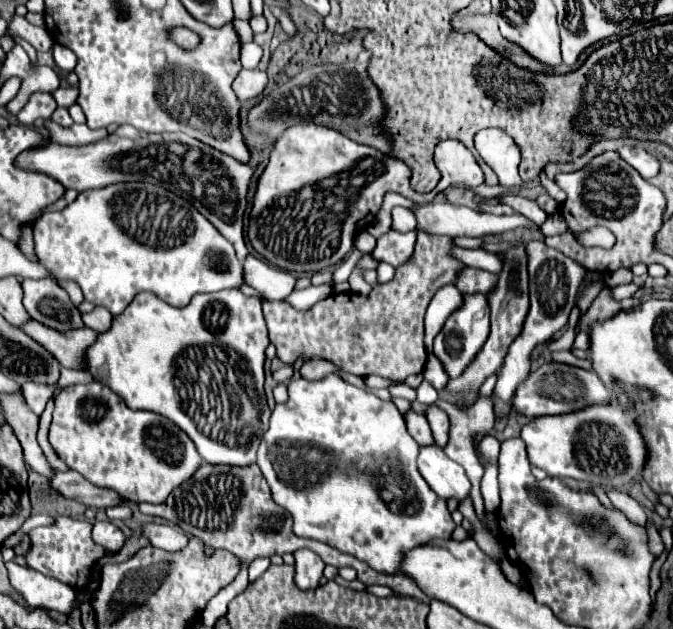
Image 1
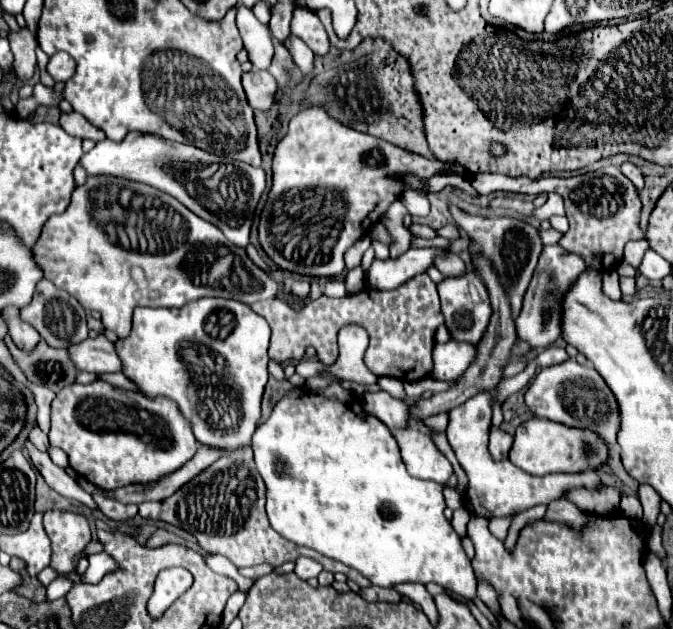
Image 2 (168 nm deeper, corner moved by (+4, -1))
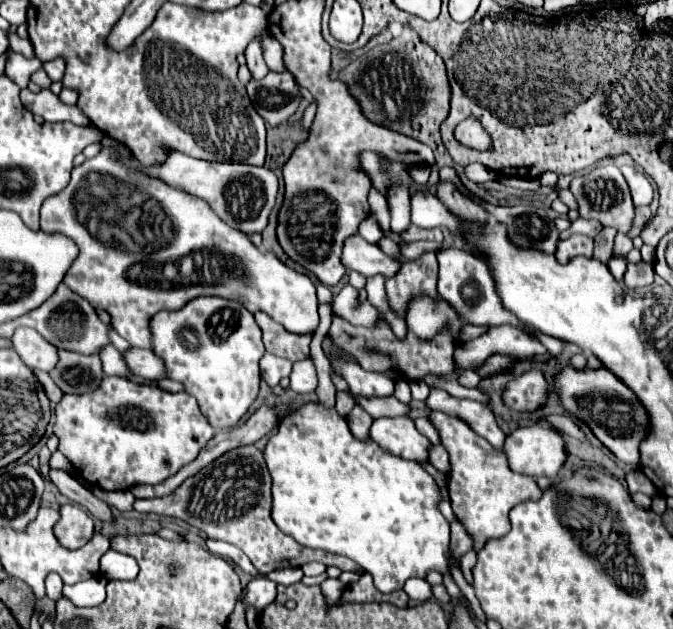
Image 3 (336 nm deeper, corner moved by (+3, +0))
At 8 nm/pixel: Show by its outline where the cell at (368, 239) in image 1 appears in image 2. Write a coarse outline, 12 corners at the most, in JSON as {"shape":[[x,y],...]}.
{"shape":[[368,235],[358,239],[345,253],[350,270],[360,265],[371,246]]}

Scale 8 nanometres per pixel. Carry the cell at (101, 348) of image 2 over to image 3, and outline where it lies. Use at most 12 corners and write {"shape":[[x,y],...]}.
{"shape":[[133,347],[123,357],[135,375],[165,379],[165,363],[153,351]]}

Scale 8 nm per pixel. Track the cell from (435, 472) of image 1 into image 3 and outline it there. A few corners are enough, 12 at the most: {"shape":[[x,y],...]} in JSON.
{"shape":[[373,419],[369,437],[385,451],[427,461],[429,441],[413,419]]}

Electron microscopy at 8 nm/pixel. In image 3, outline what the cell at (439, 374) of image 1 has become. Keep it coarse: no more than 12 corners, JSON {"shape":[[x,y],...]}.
{"shape":[[511,325],[489,327],[455,347],[463,369],[493,353],[527,359],[543,353],[539,339]]}

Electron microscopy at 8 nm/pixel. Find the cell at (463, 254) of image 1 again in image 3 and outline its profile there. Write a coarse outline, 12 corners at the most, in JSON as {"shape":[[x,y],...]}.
{"shape":[[359,235],[345,241],[341,263],[365,277],[401,267]]}

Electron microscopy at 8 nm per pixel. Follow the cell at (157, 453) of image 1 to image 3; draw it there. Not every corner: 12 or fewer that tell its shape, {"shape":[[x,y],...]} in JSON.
{"shape":[[105,377],[55,409],[107,491],[157,485],[217,433],[189,393]]}

